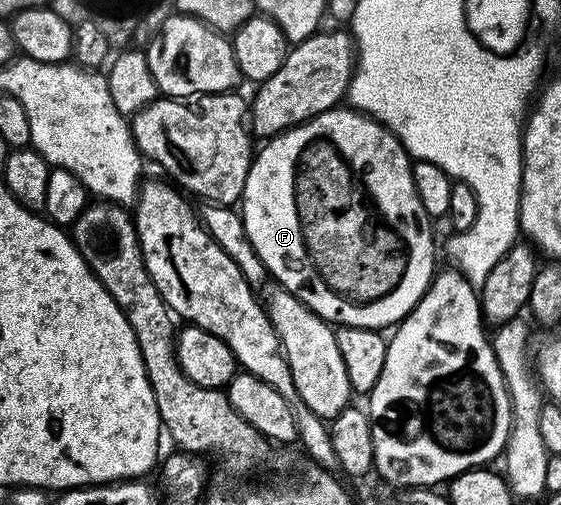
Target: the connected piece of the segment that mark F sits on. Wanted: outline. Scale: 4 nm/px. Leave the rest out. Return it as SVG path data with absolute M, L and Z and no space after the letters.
M334 108L327 112L323 112L319 116L315 116L314 118L308 118L305 122L298 123L297 126L290 126L289 129L284 130L283 133L276 134L273 138L268 139L268 141L262 146L265 147L263 147L261 151L259 151L259 149L256 151L255 157L250 164L249 175L246 177L245 190L239 201L239 213L241 219L245 221L245 231L247 232L247 236L255 248L255 252L263 260L266 271L268 271L272 277L274 274L274 276L281 281L278 282L280 289L291 292L307 308L314 310L324 322L336 324L338 327L354 326L355 328L367 328L368 330L380 331L384 331L386 329L385 326L389 326L388 328L396 327L417 307L419 300L424 296L429 283L433 281L435 273L435 267L433 267L433 230L429 227L429 225L431 225L431 219L429 213L423 208L423 204L419 204L419 196L415 192L415 180L413 179L413 162L410 159L409 153L403 148L401 141L399 141L398 138L396 138L395 135L382 124L382 122L376 122L376 120L369 117L369 115L362 114L359 110L354 110L352 108Z

